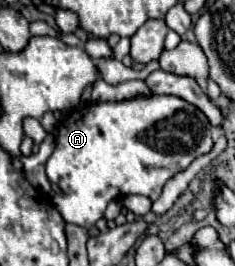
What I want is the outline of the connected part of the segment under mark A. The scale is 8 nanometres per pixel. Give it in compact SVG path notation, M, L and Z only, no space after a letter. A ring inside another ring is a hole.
M149 95L149 97L133 97L133 99L125 99L125 101L107 101L107 103L91 103L91 105L81 105L77 111L73 109L57 127L57 133L55 133L55 151L53 155L47 159L47 177L51 183L55 183L59 189L61 189L61 195L57 197L57 209L59 213L63 215L63 219L67 223L75 223L75 225L81 225L85 229L91 229L95 227L95 223L99 219L103 219L103 213L105 213L105 207L111 199L123 199L127 195L145 195L149 197L151 201L159 199L161 197L161 191L163 191L163 185L177 173L181 173L183 169L187 169L197 157L209 153L213 149L213 139L211 139L211 123L207 121L207 117L203 115L203 111L199 111L195 105L179 99L179 97L173 97L173 95Z

